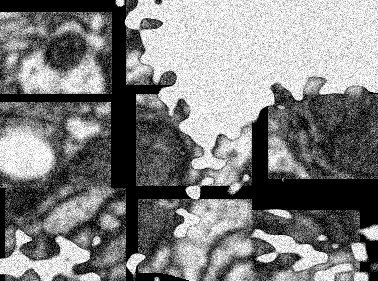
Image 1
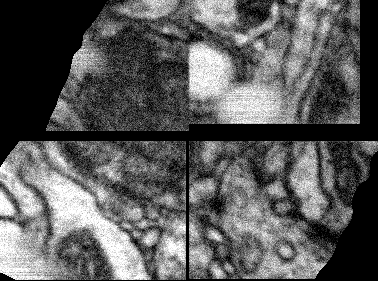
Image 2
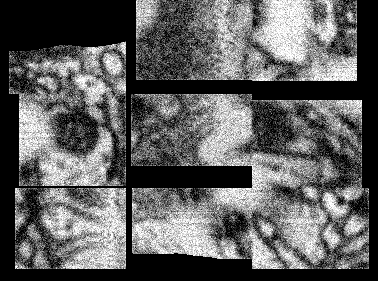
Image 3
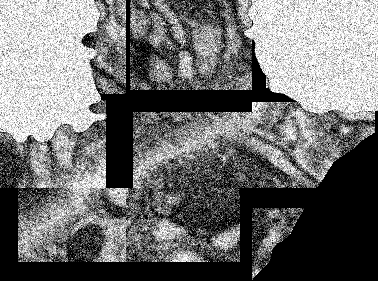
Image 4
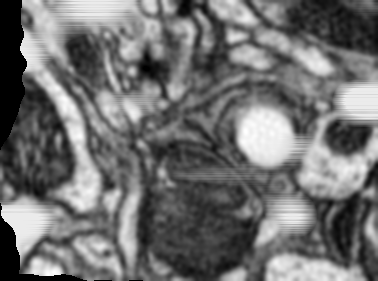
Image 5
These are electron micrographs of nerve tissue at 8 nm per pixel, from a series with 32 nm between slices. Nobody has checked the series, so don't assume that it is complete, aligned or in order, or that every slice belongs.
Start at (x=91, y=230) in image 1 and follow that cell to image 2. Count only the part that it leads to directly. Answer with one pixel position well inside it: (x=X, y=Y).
(x=275, y=159)

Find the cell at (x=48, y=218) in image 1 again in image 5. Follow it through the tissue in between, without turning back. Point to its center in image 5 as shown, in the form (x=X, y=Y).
(x=231, y=8)

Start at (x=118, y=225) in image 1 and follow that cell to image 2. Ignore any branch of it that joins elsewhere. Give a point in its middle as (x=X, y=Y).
(x=276, y=189)

